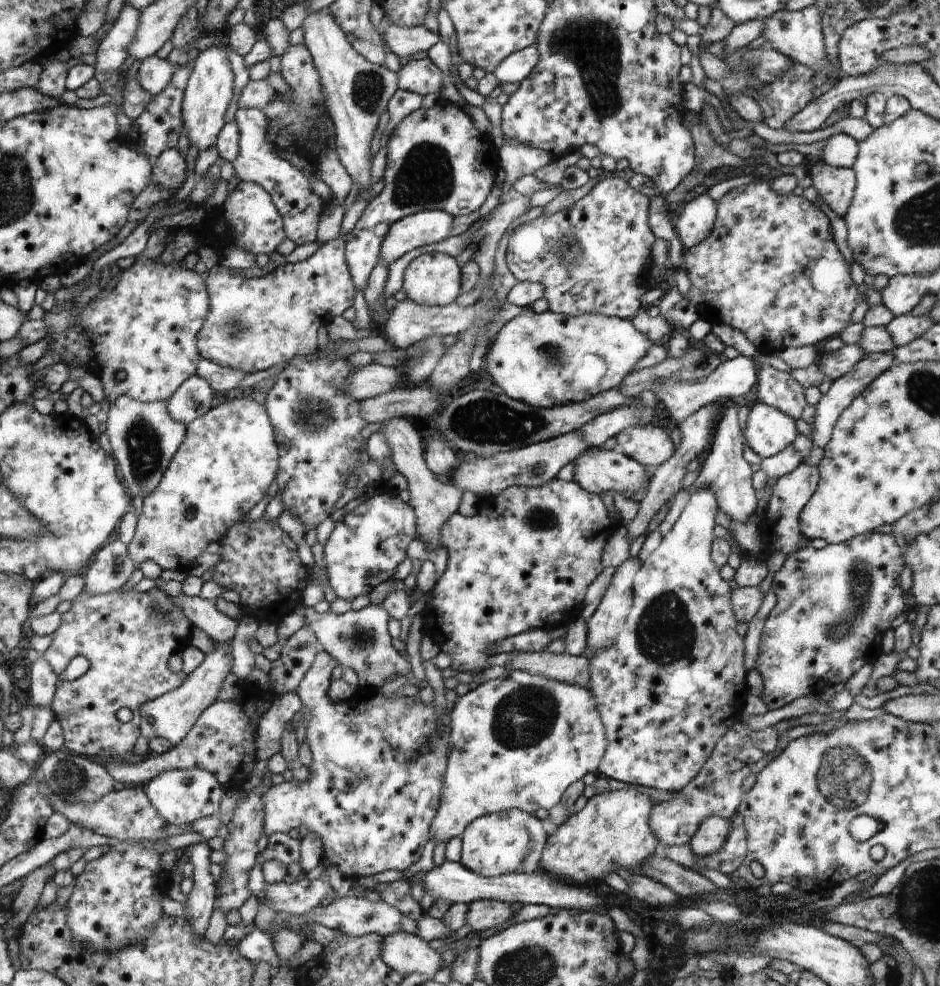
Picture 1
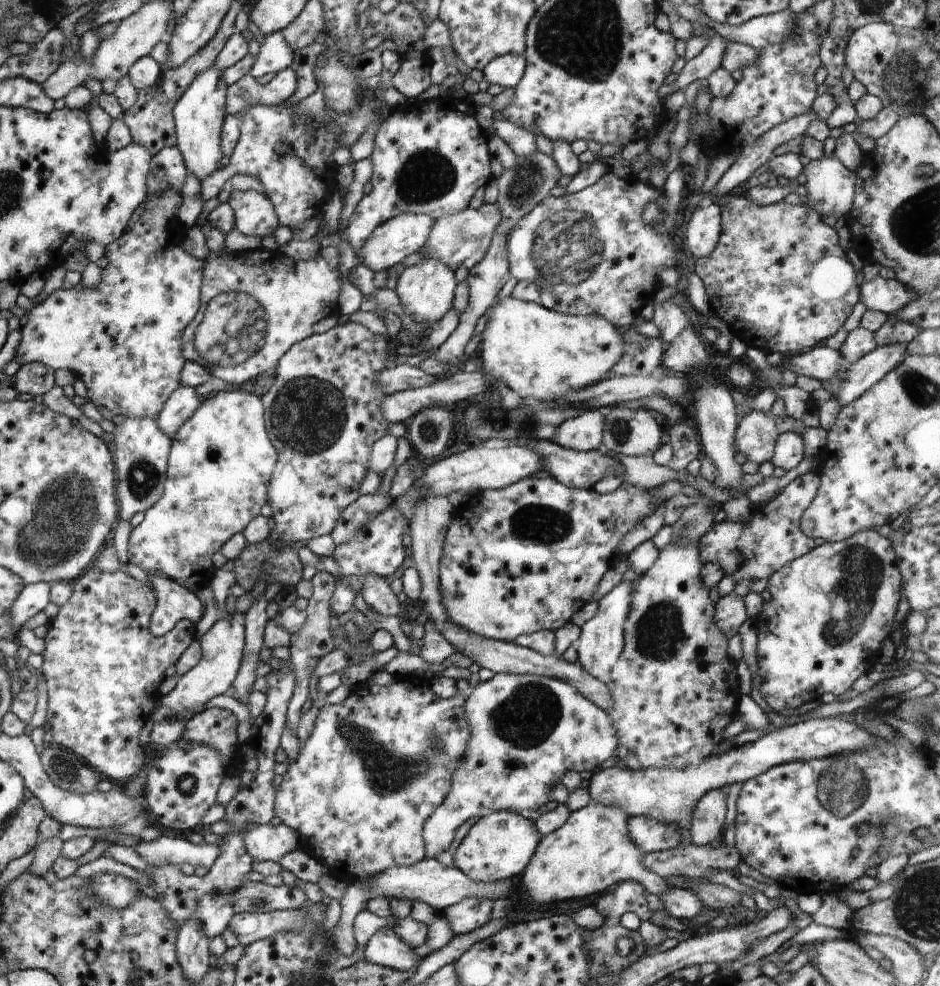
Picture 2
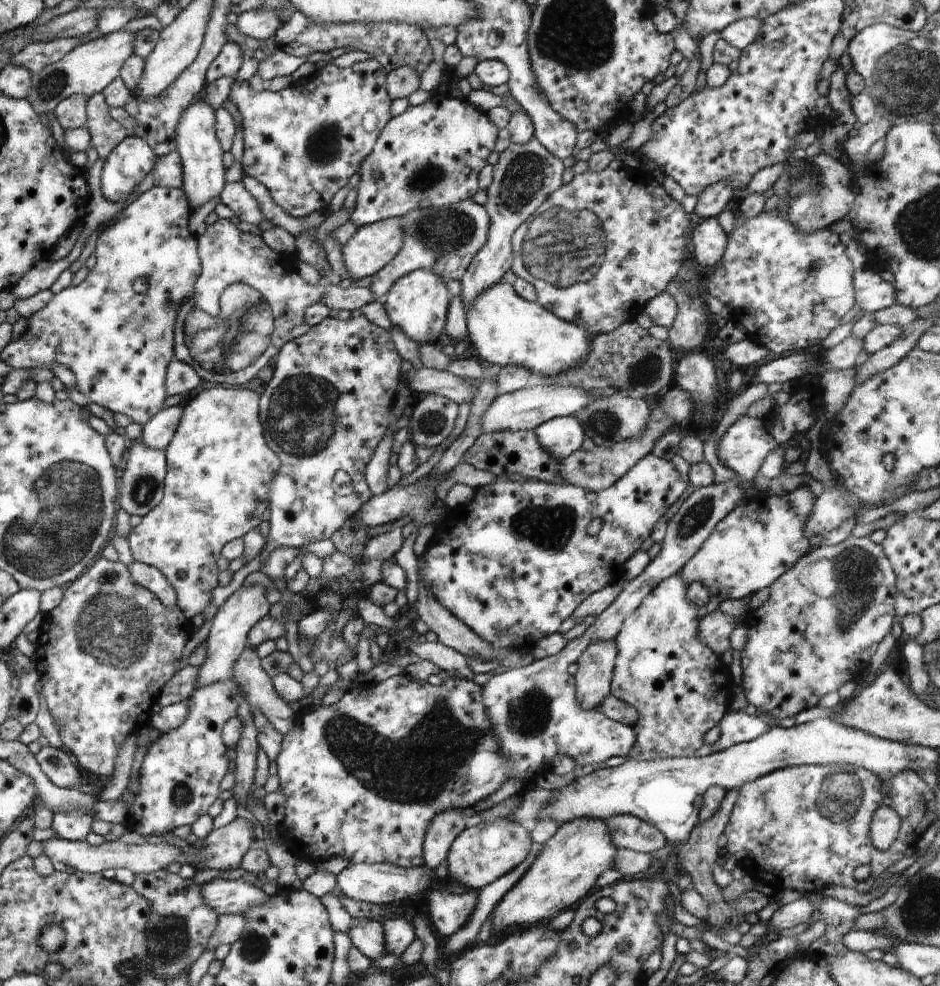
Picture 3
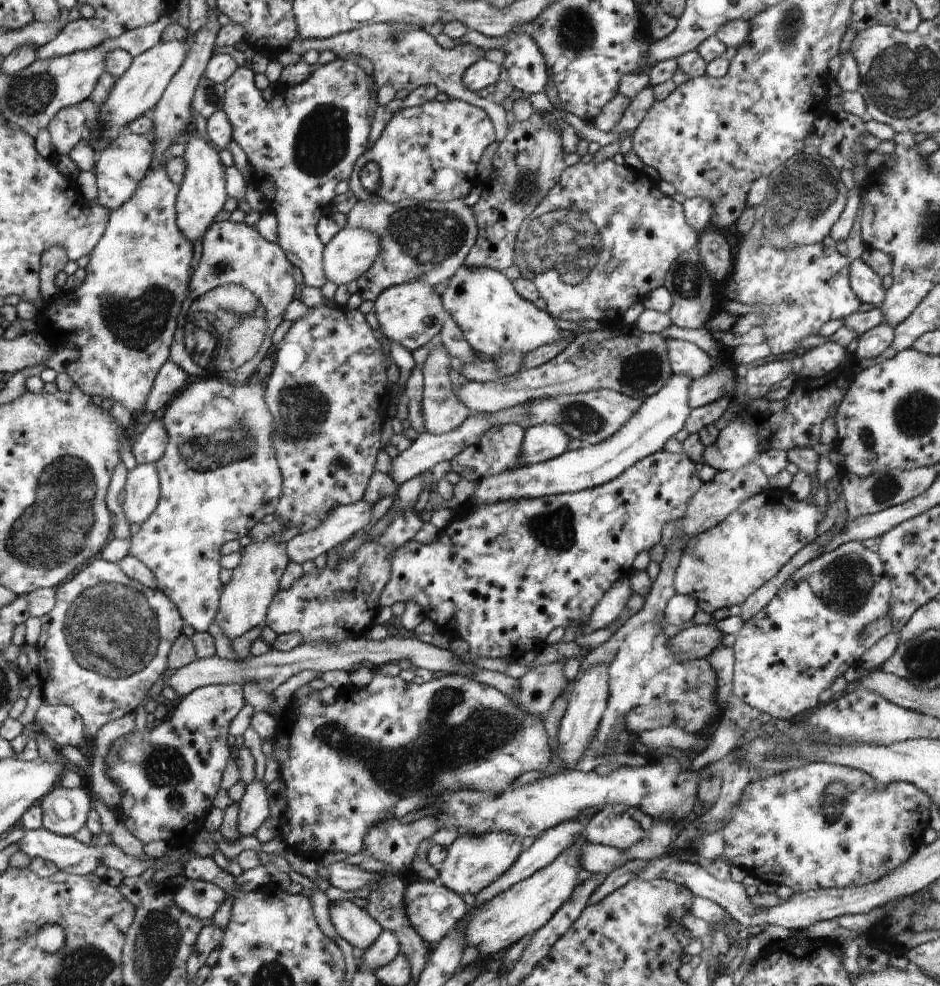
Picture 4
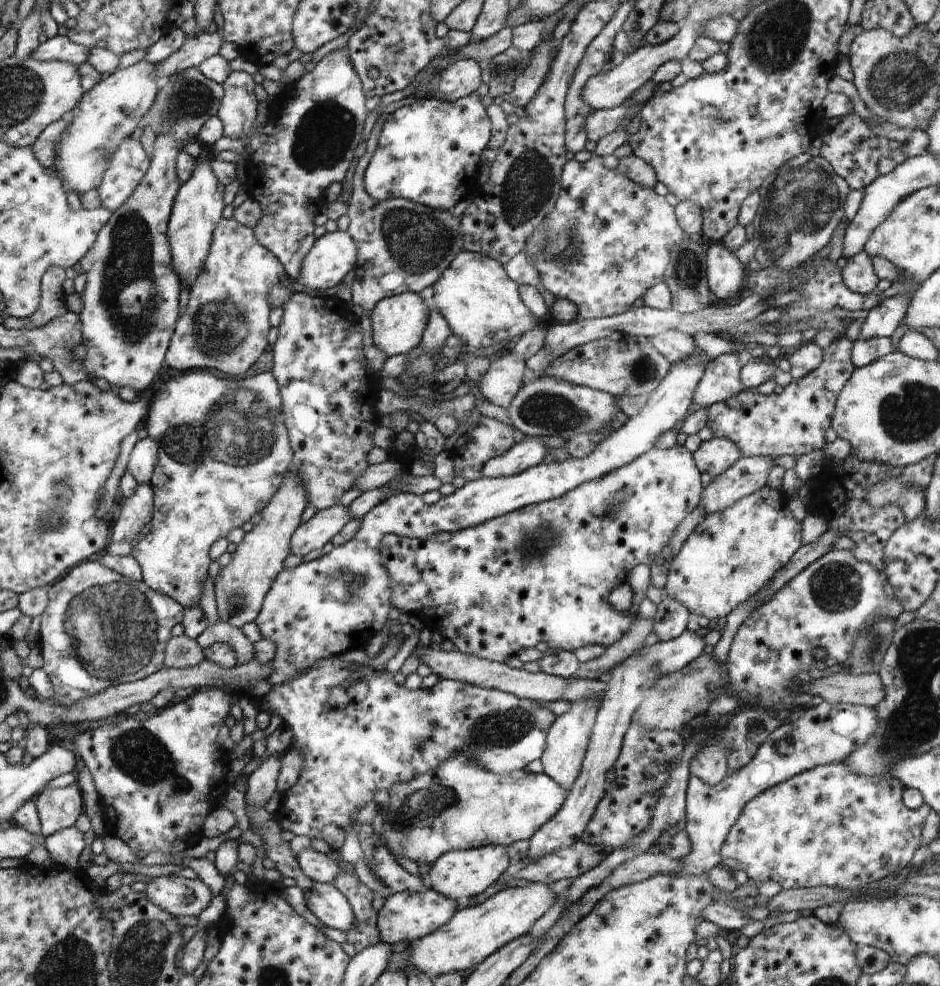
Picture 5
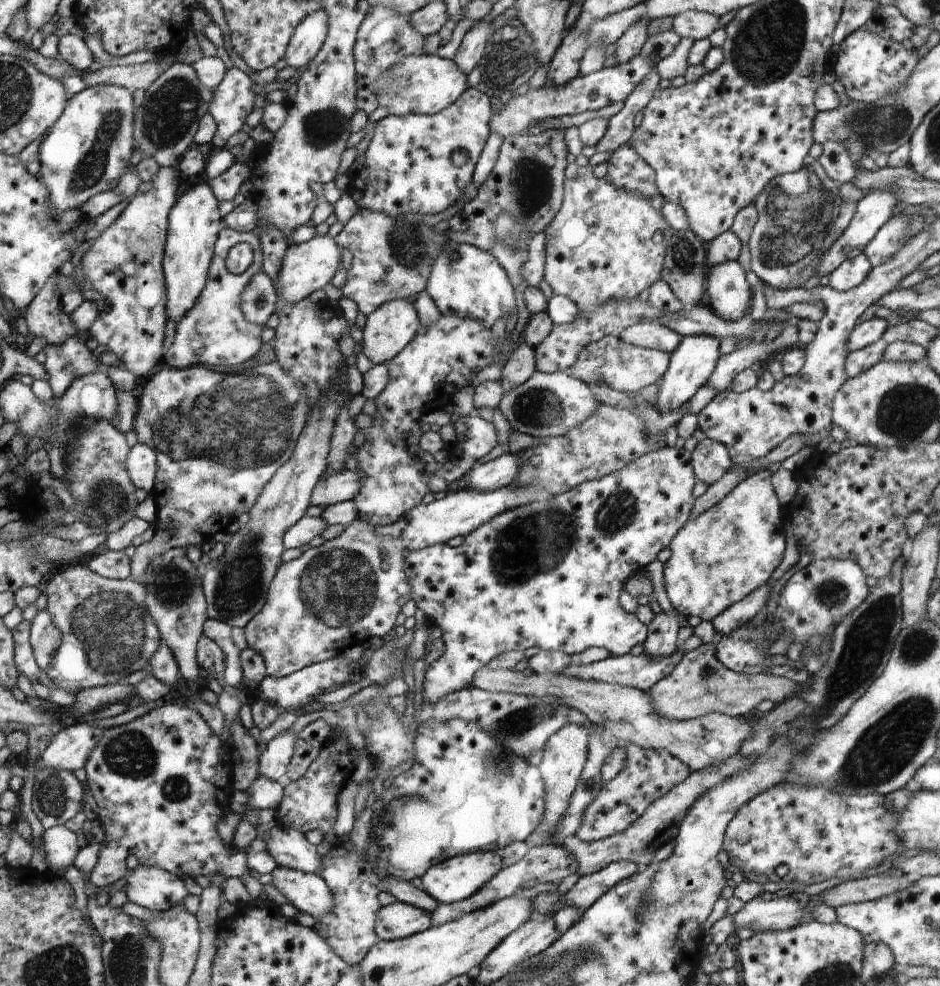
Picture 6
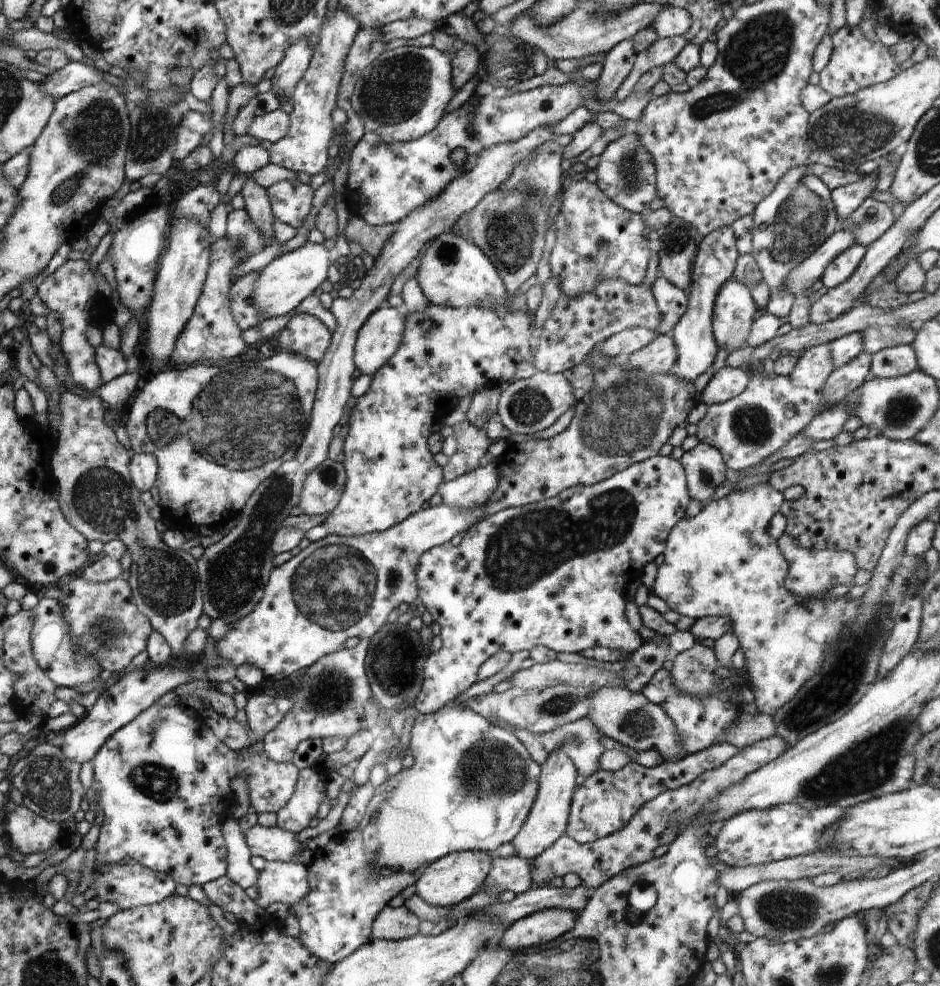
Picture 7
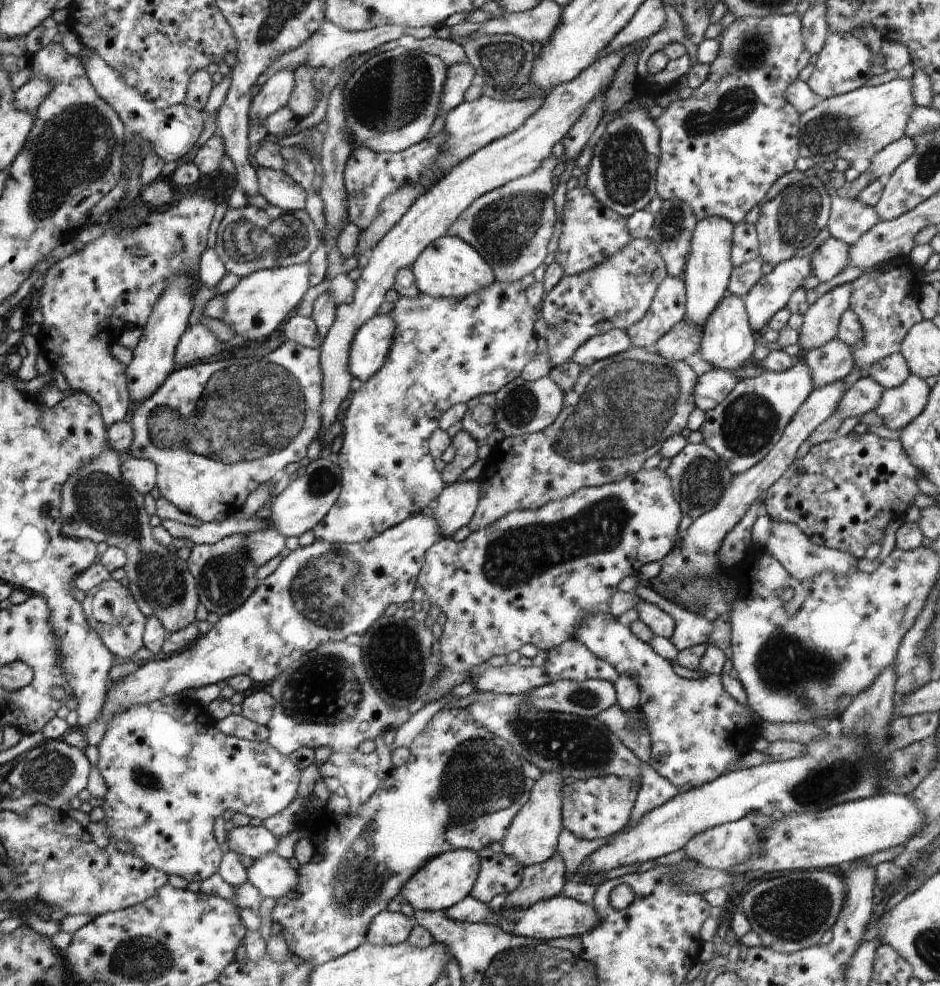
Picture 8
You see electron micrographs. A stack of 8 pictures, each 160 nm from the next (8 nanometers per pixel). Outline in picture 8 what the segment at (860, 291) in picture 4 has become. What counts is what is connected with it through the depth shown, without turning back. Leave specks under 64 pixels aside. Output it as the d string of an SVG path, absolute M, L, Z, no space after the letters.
M829 237L809 256L812 274L820 280L840 278L842 270L847 266L849 246L835 238Z

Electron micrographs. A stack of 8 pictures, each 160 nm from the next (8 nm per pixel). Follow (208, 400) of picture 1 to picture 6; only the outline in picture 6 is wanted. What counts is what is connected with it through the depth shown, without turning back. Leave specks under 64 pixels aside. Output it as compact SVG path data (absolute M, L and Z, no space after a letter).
M136 443L131 446L125 459L126 470L132 484L150 494L156 486L156 452L150 445Z

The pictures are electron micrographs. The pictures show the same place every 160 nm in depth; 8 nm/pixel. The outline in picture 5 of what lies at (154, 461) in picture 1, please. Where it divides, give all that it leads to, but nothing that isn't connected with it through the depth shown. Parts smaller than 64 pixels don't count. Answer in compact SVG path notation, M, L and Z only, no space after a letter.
M138 484L133 495L122 504L118 520L112 526L112 543L128 540L132 542L153 519L154 488L151 484Z

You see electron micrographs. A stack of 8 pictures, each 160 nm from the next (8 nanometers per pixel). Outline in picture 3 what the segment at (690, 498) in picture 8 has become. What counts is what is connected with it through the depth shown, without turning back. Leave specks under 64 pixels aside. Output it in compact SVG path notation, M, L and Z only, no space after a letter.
M742 415L721 436L717 457L720 464L730 468L742 481L752 481L762 461L778 445L760 419Z

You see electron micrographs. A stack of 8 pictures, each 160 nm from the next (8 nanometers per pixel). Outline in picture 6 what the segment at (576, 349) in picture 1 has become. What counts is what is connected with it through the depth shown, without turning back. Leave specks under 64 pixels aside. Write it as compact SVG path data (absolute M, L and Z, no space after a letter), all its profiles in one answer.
M451 239L446 240L445 251L434 260L425 290L442 316L482 320L486 328L492 328L498 320L508 318L512 312L516 316L514 288L506 272L490 252L482 252L482 249L470 244L456 244Z

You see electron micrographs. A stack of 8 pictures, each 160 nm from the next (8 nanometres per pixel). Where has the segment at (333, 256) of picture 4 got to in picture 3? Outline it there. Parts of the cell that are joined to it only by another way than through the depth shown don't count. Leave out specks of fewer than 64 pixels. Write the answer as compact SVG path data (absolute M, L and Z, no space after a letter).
M401 218L384 219L376 223L358 228L344 245L341 245L342 262L349 279L354 282L376 275L401 250L404 243L404 230L401 228Z

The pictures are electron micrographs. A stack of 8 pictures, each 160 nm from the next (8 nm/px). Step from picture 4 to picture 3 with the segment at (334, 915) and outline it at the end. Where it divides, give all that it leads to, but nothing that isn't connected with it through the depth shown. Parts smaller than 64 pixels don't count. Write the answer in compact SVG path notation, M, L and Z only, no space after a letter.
M352 919L349 935L353 946L372 962L386 954L384 925L376 919Z

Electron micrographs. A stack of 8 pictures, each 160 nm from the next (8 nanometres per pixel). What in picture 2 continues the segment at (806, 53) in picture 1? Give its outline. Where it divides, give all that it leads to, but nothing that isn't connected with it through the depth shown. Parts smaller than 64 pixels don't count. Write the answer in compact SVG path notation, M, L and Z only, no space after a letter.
M788 8L774 13L751 18L741 25L713 24L713 33L720 35L730 43L742 43L757 51L771 44L783 41L792 31L796 22L794 13Z

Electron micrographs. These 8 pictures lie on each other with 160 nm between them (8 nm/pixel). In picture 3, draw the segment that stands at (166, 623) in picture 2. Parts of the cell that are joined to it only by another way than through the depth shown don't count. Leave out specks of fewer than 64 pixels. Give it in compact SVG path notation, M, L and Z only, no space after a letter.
M138 561L131 562L128 569L132 573L133 579L154 593L154 596L157 596L163 604L170 608L177 606L177 591L169 583L169 580L166 580L163 572L156 567Z

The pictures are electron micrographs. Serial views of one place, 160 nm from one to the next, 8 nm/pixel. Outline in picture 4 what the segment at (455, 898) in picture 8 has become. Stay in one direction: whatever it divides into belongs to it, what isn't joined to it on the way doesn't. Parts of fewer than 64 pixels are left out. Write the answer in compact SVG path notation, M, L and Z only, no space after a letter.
M510 832L460 834L448 848L444 861L438 865L439 884L459 894L478 894L494 883L520 859L522 838Z

